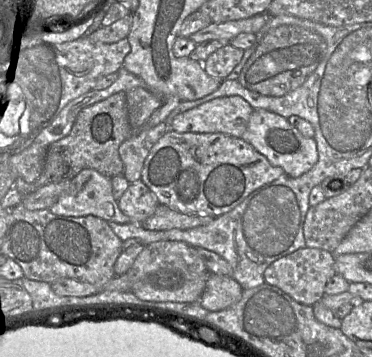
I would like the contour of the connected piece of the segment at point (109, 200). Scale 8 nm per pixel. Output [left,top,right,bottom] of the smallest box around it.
[49,169,132,223]

